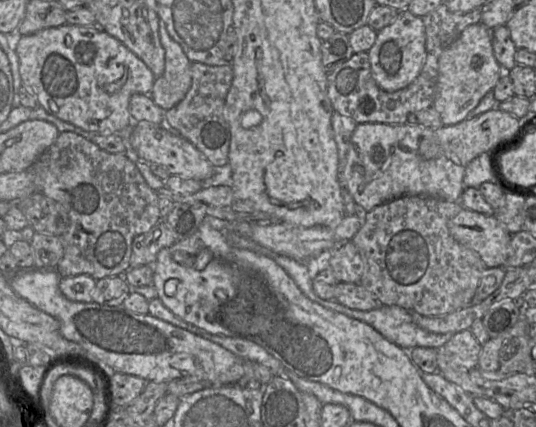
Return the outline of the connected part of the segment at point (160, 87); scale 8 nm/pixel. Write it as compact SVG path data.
M163 20L159 21L159 37L165 50L165 70L155 79L150 96L160 108L169 110L184 99L191 87L191 61L171 38Z

